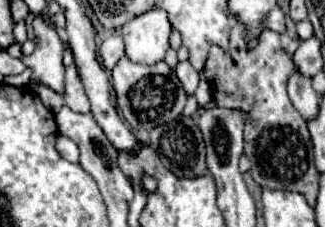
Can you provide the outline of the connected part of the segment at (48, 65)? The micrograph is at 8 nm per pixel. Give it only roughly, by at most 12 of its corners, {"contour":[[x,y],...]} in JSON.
{"contour":[[33,21],[35,51],[23,57],[31,91],[65,91],[63,41],[55,27]]}

